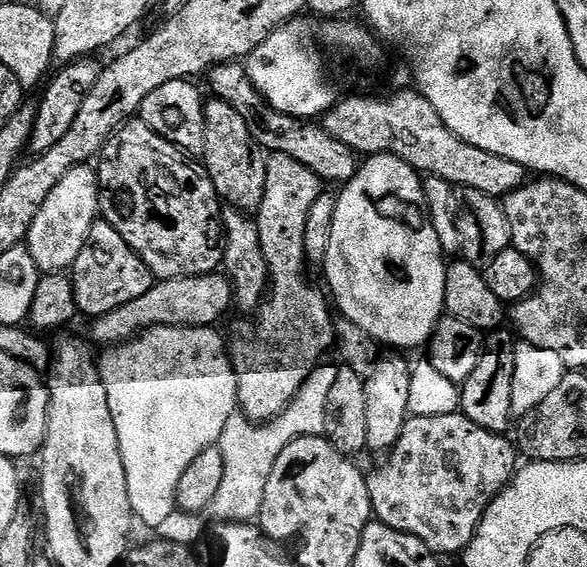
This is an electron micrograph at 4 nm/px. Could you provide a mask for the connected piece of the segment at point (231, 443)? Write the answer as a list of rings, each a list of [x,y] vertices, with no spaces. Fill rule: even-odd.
[[[319,365],[307,377],[304,385],[296,393],[296,397],[274,419],[266,423],[253,423],[241,413],[228,417],[224,424],[224,433],[220,433],[216,444],[218,452],[224,459],[224,477],[220,480],[220,490],[212,497],[209,509],[211,516],[227,523],[250,523],[257,520],[264,505],[264,489],[268,489],[268,477],[272,473],[272,465],[276,465],[276,457],[284,453],[284,449],[292,441],[305,435],[325,436],[324,408],[328,406],[328,392],[339,373],[339,368]]]

